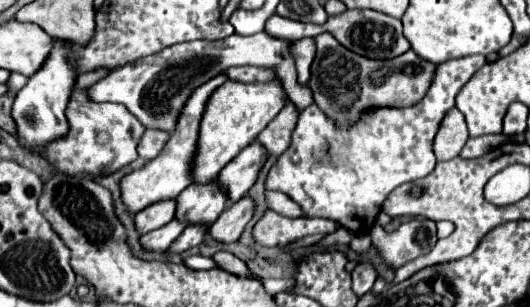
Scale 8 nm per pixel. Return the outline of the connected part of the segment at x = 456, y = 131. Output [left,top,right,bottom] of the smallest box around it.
[433,108,469,161]

